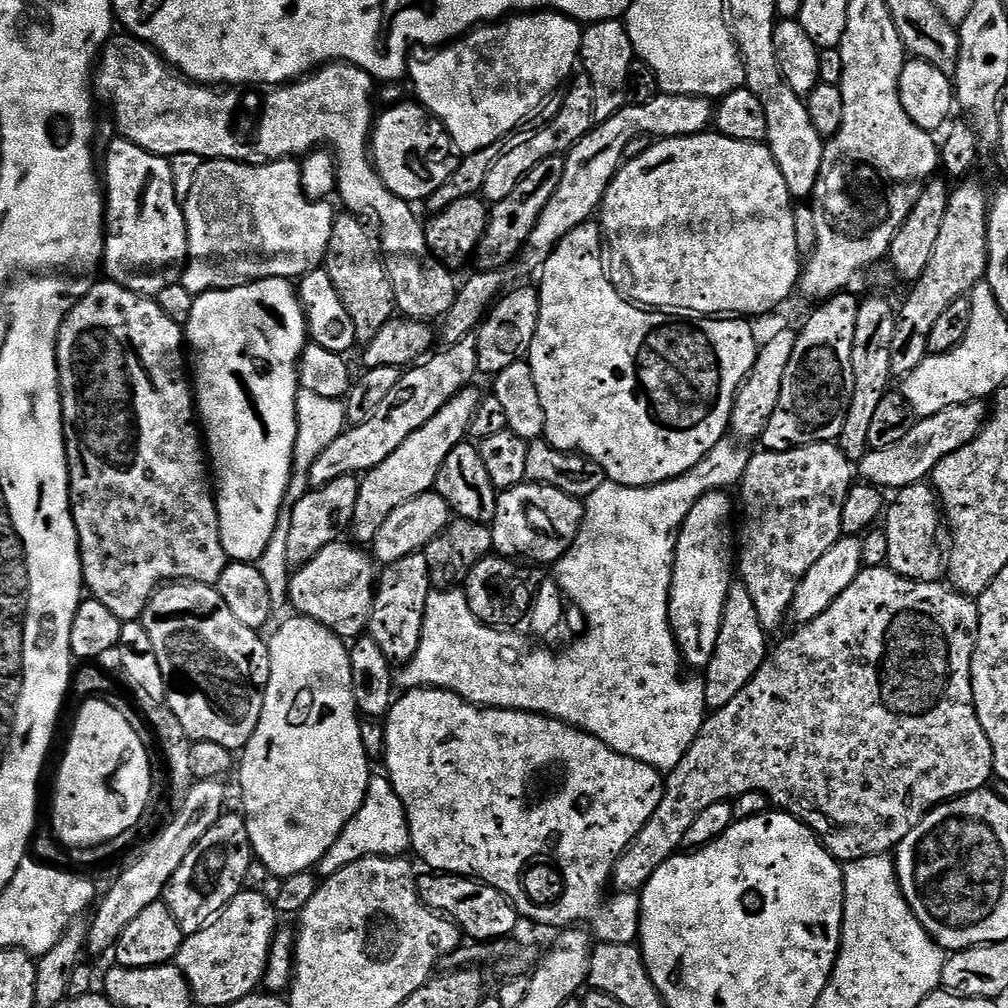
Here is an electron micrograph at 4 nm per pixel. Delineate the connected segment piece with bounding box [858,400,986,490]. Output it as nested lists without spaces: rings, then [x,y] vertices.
[[[975,400],[969,404],[950,406],[950,410],[942,410],[933,416],[917,419],[915,426],[894,446],[886,450],[872,450],[863,460],[859,461],[858,472],[869,484],[875,484],[881,490],[899,490],[927,481],[932,472],[954,450],[962,450],[971,440],[975,440],[981,428],[986,423],[986,412],[984,416],[985,401]]]

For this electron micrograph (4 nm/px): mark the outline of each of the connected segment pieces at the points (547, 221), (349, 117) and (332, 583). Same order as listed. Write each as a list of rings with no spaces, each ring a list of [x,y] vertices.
[[[655,96],[645,104],[629,103],[621,112],[616,112],[608,120],[601,120],[592,131],[585,134],[564,156],[566,174],[562,183],[554,190],[554,198],[542,210],[528,243],[522,253],[522,261],[528,268],[543,269],[550,254],[578,226],[589,223],[603,205],[604,196],[616,173],[625,163],[624,151],[630,138],[651,136],[671,138],[674,136],[697,136],[699,132],[709,131],[714,120],[714,104],[702,96]]]
[[[343,62],[323,64],[307,76],[269,91],[272,93],[264,100],[256,140],[264,155],[261,157],[268,162],[303,158],[317,148],[327,148],[336,158],[338,200],[347,211],[368,222],[376,220],[380,227],[378,244],[387,257],[388,277],[394,286],[397,309],[409,320],[439,321],[454,306],[458,280],[428,249],[425,225],[416,217],[412,209],[415,207],[388,189],[372,163],[372,87],[371,72]]]
[[[352,542],[344,543],[326,546],[314,554],[310,562],[299,565],[292,573],[288,599],[299,615],[326,626],[341,640],[351,642],[367,633],[376,597],[378,572],[375,567],[372,569],[373,561],[363,547]]]

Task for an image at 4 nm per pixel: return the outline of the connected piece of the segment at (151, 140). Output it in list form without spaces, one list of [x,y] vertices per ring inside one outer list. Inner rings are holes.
[[[131,34],[113,35],[105,44],[94,68],[94,92],[104,104],[112,107],[111,119],[119,135],[125,140],[142,146],[150,154],[177,158],[176,156],[200,156],[204,160],[247,161],[248,148],[240,141],[236,129],[236,111],[240,108],[239,91],[217,90],[215,87],[198,84],[181,76],[175,67],[169,65],[161,53],[151,43]]]

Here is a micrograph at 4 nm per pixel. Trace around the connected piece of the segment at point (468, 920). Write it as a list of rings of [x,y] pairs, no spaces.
[[[451,874],[421,875],[418,880],[420,897],[426,907],[439,912],[456,924],[461,933],[472,942],[500,942],[516,928],[518,913],[514,905],[494,886],[483,884],[471,876]]]

